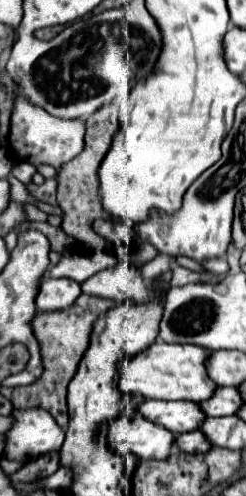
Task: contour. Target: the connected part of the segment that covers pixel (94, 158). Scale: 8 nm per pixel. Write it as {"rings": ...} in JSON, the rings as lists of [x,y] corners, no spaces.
{"rings":[[[109,105],[99,109],[95,115],[91,115],[87,119],[87,133],[85,133],[85,147],[83,153],[79,153],[79,157],[71,159],[71,163],[63,163],[63,167],[57,169],[57,201],[59,207],[63,209],[63,223],[61,227],[65,227],[63,231],[67,231],[67,235],[75,237],[83,247],[91,249],[91,251],[103,251],[109,249],[111,245],[99,237],[93,229],[91,229],[91,221],[97,217],[109,217],[103,207],[99,205],[99,179],[97,179],[97,169],[107,153],[107,149],[111,147],[113,135],[119,129],[119,107],[117,105]]]}

